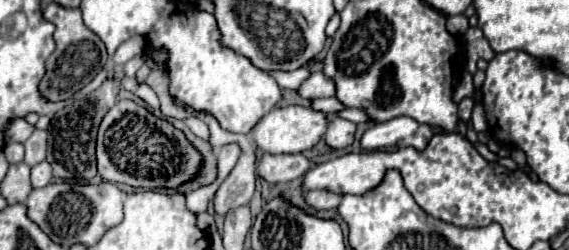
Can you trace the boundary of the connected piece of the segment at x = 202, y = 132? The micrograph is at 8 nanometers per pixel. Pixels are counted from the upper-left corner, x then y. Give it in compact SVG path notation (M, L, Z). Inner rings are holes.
M187 117L185 123L191 127L191 131L193 131L197 137L201 137L203 141L209 141L209 127L207 127L205 121L201 121L201 119L197 119L197 117Z

